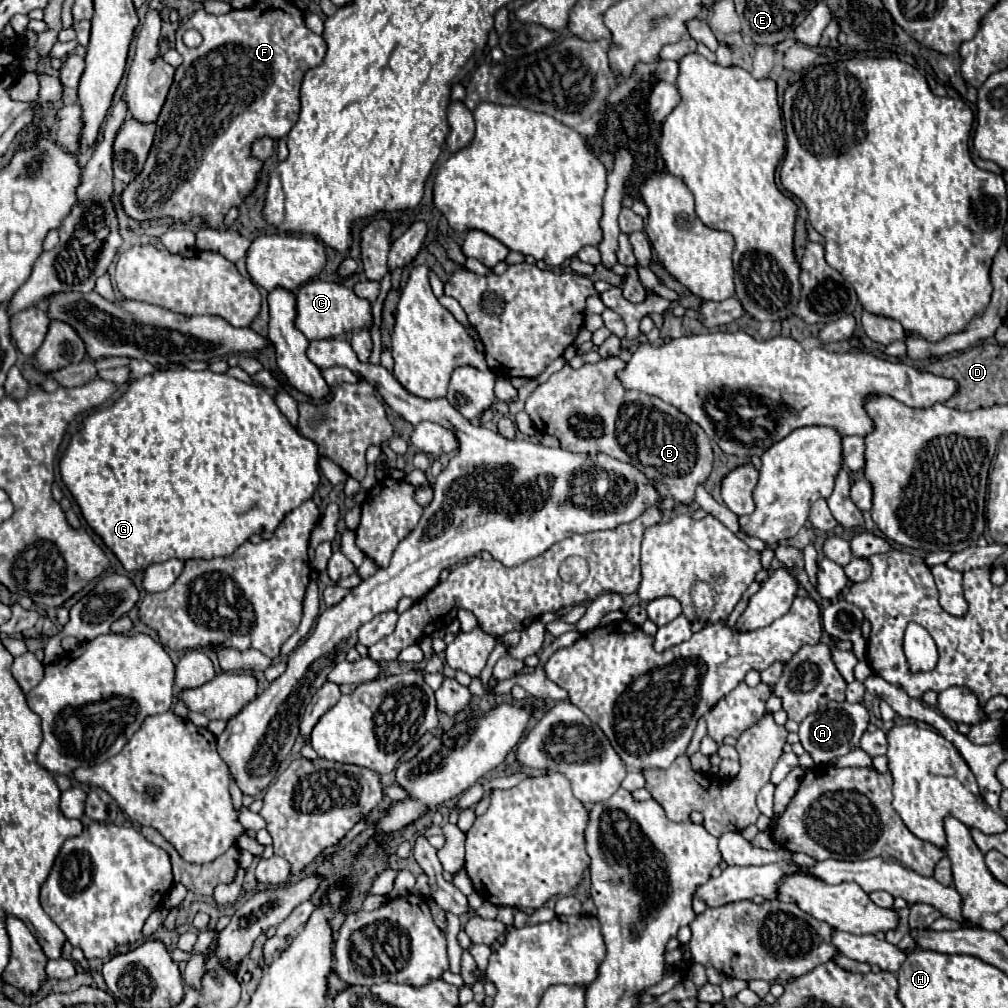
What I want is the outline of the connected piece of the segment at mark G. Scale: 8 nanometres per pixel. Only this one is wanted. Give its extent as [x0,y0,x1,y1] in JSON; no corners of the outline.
[59,371,319,571]

